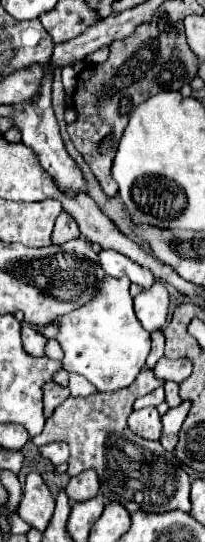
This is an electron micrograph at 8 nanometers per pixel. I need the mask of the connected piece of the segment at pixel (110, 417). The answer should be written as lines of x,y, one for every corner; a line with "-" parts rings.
143,369
137,379
125,387
111,393
93,393
89,397
67,397
53,415
45,421
41,435
33,437
37,447
45,441
65,441
71,449
67,473
73,477
85,469
95,469
101,481
101,495
109,501
121,503
129,513
165,513
165,511
185,511
189,513
189,475
183,471
177,457
165,451
159,441
147,441
131,433
127,427
127,417
133,411
133,401
161,387
151,369

